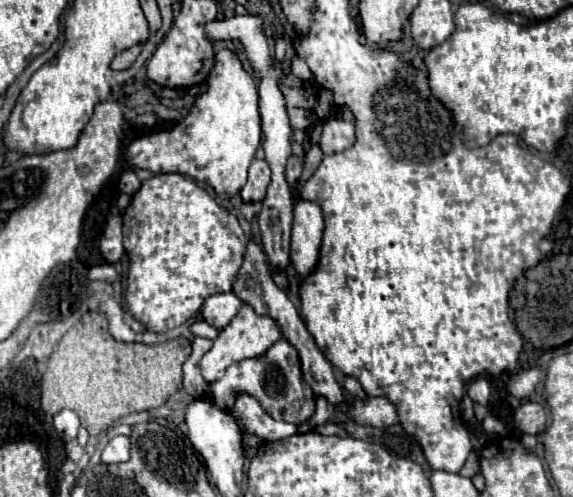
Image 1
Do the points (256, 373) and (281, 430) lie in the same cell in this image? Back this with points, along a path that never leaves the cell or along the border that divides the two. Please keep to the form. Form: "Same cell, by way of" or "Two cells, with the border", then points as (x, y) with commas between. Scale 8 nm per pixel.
Two cells, with the border (231, 412), (235, 407), (238, 395), (248, 394), (259, 402), (261, 408), (271, 418), (278, 421), (295, 422)

